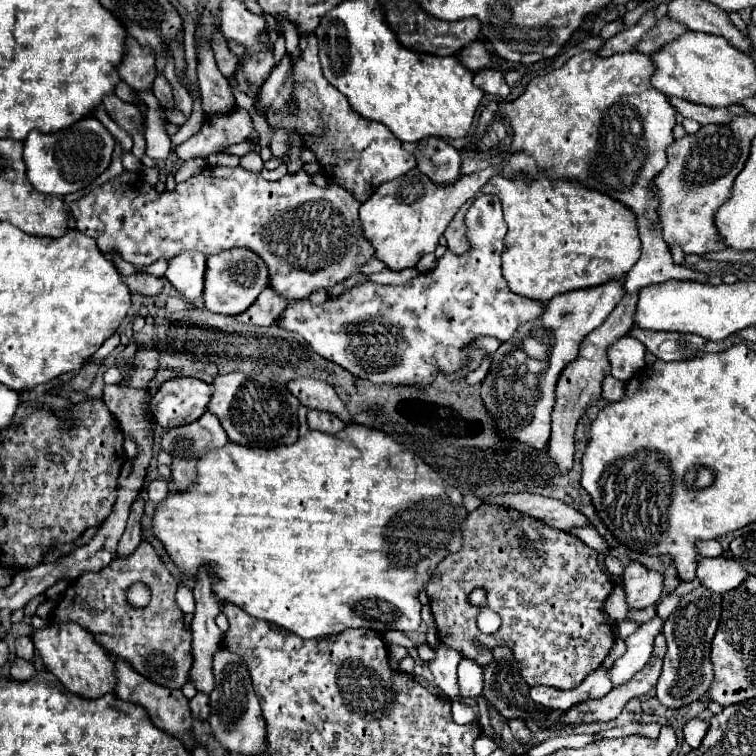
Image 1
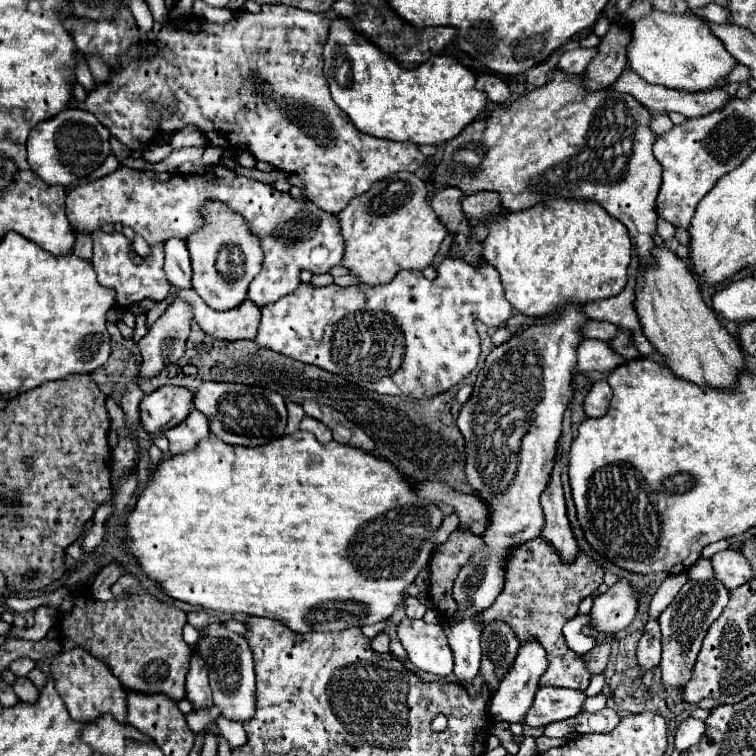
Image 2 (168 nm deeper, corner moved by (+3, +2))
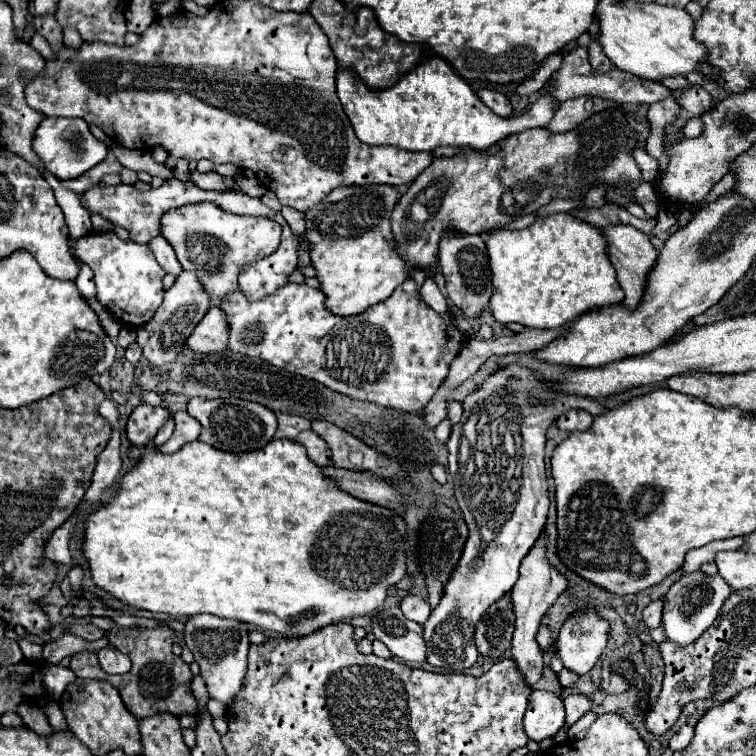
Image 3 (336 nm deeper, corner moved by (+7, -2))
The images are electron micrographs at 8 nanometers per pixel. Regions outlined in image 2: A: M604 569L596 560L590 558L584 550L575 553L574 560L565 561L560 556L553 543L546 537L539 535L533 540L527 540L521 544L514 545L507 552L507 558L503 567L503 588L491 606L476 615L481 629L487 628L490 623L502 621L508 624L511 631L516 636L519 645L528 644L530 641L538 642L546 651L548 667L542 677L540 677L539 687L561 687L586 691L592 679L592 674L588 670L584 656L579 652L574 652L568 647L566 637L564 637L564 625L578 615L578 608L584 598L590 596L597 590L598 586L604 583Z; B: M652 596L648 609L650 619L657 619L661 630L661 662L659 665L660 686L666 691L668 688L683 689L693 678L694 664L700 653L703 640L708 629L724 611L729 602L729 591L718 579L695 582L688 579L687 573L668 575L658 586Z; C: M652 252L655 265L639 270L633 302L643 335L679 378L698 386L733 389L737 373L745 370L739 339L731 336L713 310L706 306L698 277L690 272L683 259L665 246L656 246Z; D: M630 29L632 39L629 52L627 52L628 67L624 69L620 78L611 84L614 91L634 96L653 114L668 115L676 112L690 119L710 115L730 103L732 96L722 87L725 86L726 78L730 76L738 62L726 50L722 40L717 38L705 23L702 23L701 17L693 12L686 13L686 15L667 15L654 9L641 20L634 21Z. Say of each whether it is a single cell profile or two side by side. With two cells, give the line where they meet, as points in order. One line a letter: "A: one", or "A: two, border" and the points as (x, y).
A: one
B: two, border (689, 579), (679, 589), (657, 619)
C: one
D: two, border (628, 67), (649, 83), (675, 90), (706, 91), (721, 87)

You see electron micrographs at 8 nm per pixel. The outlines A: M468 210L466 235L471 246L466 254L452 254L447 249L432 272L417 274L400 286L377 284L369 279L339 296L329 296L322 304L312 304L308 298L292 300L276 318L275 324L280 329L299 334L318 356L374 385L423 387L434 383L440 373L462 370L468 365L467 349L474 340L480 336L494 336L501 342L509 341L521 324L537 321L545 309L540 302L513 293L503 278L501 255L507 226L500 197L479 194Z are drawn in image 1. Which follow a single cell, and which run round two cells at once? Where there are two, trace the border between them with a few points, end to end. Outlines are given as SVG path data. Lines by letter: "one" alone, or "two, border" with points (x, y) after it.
A: one

